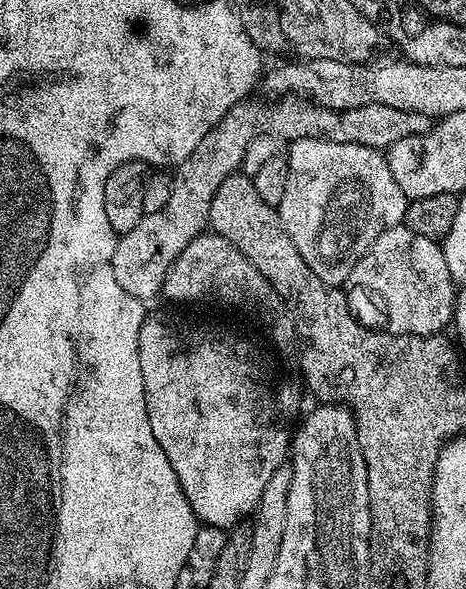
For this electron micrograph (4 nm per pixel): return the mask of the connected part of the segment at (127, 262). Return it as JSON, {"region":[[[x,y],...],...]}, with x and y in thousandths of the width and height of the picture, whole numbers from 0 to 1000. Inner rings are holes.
{"region":[[[601,165],[575,171],[584,175],[569,182],[541,173],[502,178],[502,185],[494,185],[494,192],[485,192],[485,199],[476,199],[476,205],[468,205],[442,233],[433,233],[425,253],[416,253],[416,260],[408,260],[408,267],[376,285],[356,351],[313,367],[305,382],[281,387],[260,404],[249,424],[253,463],[262,477],[270,477],[270,484],[296,499],[335,504],[350,497],[376,452],[399,440],[399,430],[423,407],[448,401],[464,377],[459,328],[468,328],[468,314],[476,314],[485,301],[517,289],[536,239],[556,229],[590,229],[601,239],[697,236],[828,253],[845,246],[845,239],[903,229],[927,214],[918,195],[839,183],[837,178],[779,178],[775,183],[719,188],[659,165]]]}

